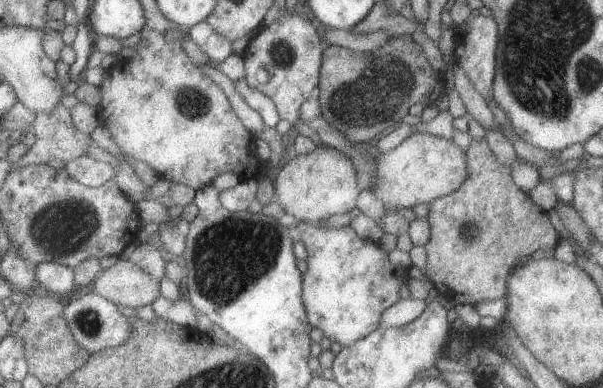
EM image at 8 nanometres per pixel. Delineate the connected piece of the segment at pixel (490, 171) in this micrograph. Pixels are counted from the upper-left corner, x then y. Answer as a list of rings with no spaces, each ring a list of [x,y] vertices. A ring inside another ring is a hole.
[[[472,139],[467,153],[468,175],[466,181],[456,191],[433,199],[429,204],[427,220],[431,236],[424,246],[427,253],[427,272],[425,275],[447,300],[456,304],[469,303],[472,306],[481,301],[494,301],[507,293],[507,275],[522,259],[541,250],[554,250],[559,235],[550,222],[547,210],[543,210],[528,192],[513,182],[511,165],[502,165],[492,153],[486,139]]]

